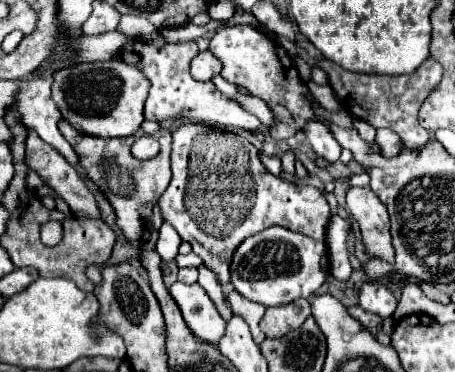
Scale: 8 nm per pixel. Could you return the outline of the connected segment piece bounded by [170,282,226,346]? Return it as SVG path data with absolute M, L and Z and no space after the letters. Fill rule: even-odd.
M174 282L170 286L170 294L176 300L190 332L198 340L218 346L220 336L224 336L226 322L222 320L214 302L208 298L202 286L186 286L182 282Z

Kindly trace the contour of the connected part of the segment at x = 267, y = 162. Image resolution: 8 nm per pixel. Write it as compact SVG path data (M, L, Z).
M260 152L260 160L262 160L264 168L266 168L268 172L272 172L274 176L276 176L276 172L280 172L280 170L282 170L282 164L280 164L280 158L276 158L276 156L266 156L264 152Z

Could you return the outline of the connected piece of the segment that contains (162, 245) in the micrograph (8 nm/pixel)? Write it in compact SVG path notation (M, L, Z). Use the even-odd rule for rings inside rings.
M164 222L164 224L160 226L160 236L158 236L156 252L158 252L164 260L176 258L178 248L180 248L180 242L182 242L182 238L174 232L174 228L172 228L168 222Z

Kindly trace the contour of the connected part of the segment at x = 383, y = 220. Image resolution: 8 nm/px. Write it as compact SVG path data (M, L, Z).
M368 186L350 188L346 194L346 206L362 232L364 252L372 258L380 258L394 264L388 210L380 202L380 198Z

